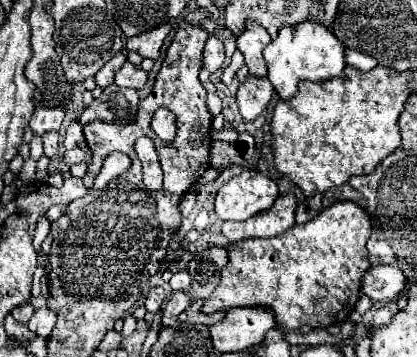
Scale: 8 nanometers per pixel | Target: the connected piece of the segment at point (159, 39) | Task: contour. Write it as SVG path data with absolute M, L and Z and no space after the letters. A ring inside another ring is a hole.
M162 24L160 28L154 28L154 30L144 32L144 34L140 34L140 36L128 38L126 50L138 52L142 58L156 60L158 54L160 54L160 46L162 46L164 38L168 36L168 32L170 32L170 24Z

